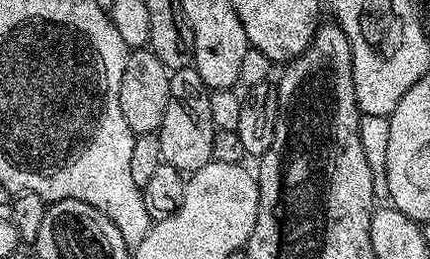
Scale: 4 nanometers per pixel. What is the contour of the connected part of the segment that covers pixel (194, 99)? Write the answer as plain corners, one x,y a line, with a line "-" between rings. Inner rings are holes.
193,65
171,74
168,109
164,109
164,121
156,134
163,163
172,165
177,171
193,173
212,162
212,141
216,128
210,95
210,88
204,85

